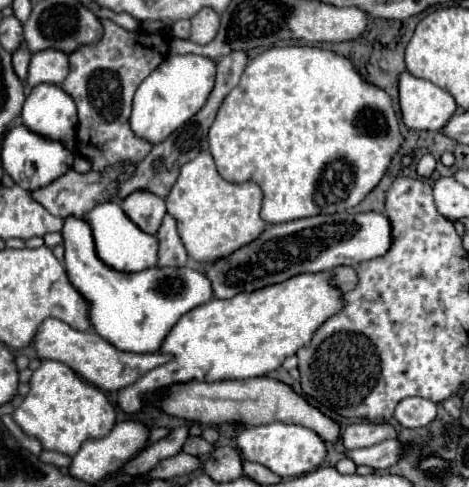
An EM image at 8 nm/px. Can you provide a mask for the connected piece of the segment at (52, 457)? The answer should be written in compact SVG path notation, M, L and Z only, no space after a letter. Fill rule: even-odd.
M41 452L41 454L39 454L39 460L41 460L41 462L47 462L47 464L53 464L53 466L57 466L57 468L67 468L69 462L71 462L69 456L63 456L63 454L59 454L59 452Z

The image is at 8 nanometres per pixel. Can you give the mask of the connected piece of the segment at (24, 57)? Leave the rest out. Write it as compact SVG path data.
M13 52L13 68L17 70L17 76L25 82L27 78L27 66L29 66L29 60L31 60L31 54L25 54L25 52Z

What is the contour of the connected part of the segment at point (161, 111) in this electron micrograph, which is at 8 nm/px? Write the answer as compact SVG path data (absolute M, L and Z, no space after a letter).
M167 56L137 88L133 98L133 134L151 144L163 142L171 132L183 126L193 114L201 110L215 82L215 62L197 56Z

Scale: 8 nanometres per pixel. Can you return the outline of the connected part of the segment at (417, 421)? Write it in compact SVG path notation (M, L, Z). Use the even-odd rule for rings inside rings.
M405 398L395 408L395 418L405 428L427 426L437 416L437 406L425 398Z

